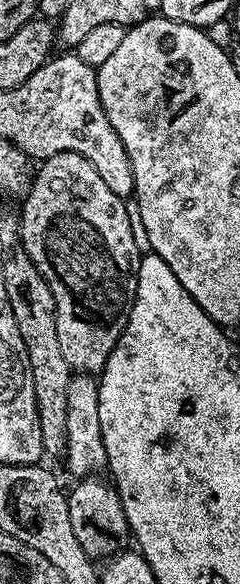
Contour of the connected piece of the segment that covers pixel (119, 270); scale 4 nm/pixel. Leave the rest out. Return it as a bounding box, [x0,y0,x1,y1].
[18,152,142,374]

